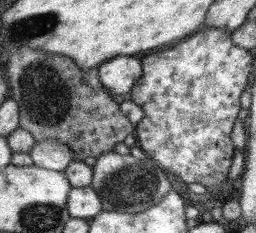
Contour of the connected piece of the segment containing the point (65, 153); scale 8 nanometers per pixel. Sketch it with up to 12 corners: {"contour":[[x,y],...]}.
{"contour":[[36,141],[29,154],[36,166],[60,172],[74,160],[67,144]]}

